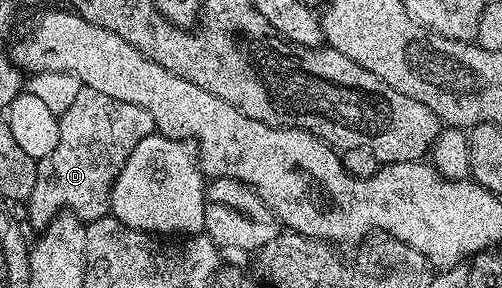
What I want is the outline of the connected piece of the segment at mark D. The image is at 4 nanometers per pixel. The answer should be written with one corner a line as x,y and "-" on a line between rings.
83,86
73,99
73,104
59,118
59,139
57,148
49,152
49,156
38,159
37,184
33,184
33,192
28,196
25,209
27,218
38,228
46,228
52,218
60,212
75,214
84,223
98,218
106,218
109,214
109,199
113,179
123,165
129,160
131,153
141,144
141,140
156,133
155,121
145,108
137,104
129,104
120,98
105,96
105,92
97,92
93,88

